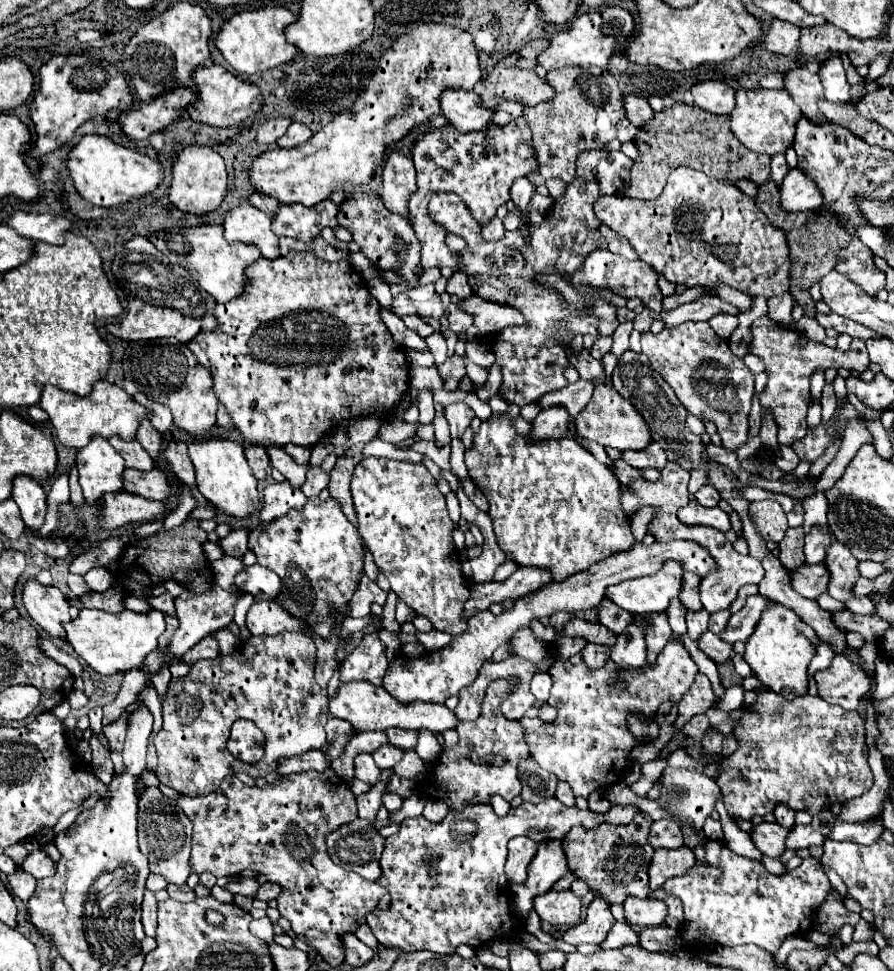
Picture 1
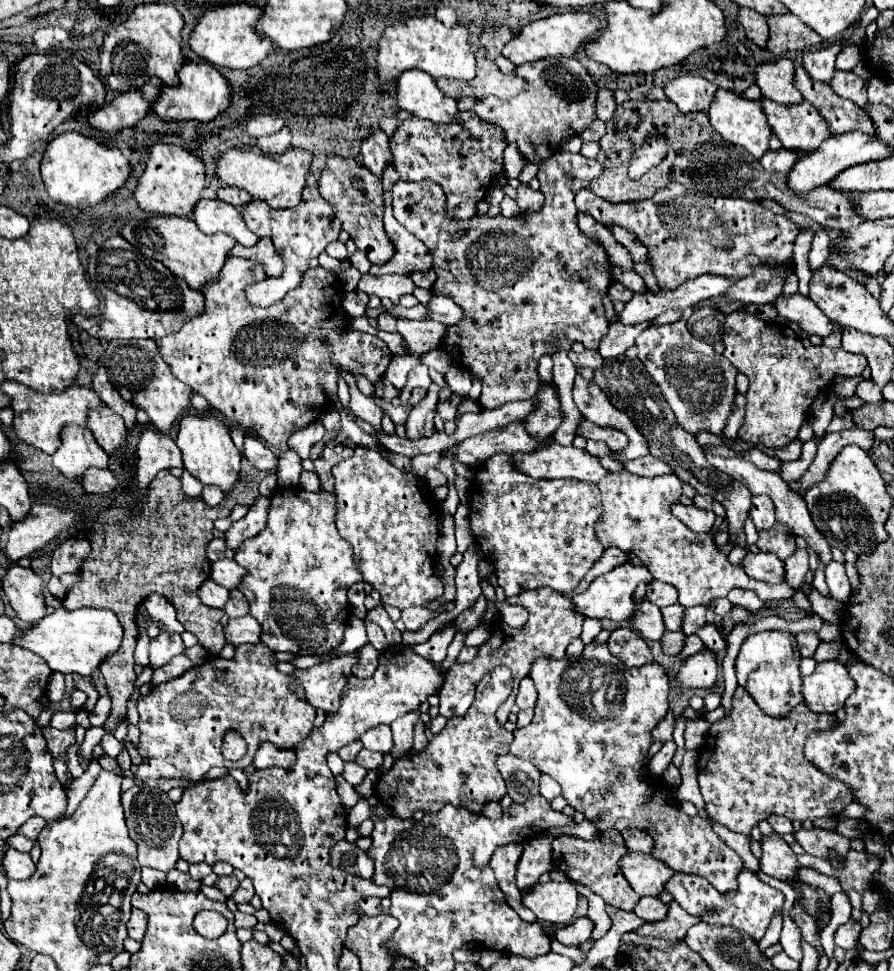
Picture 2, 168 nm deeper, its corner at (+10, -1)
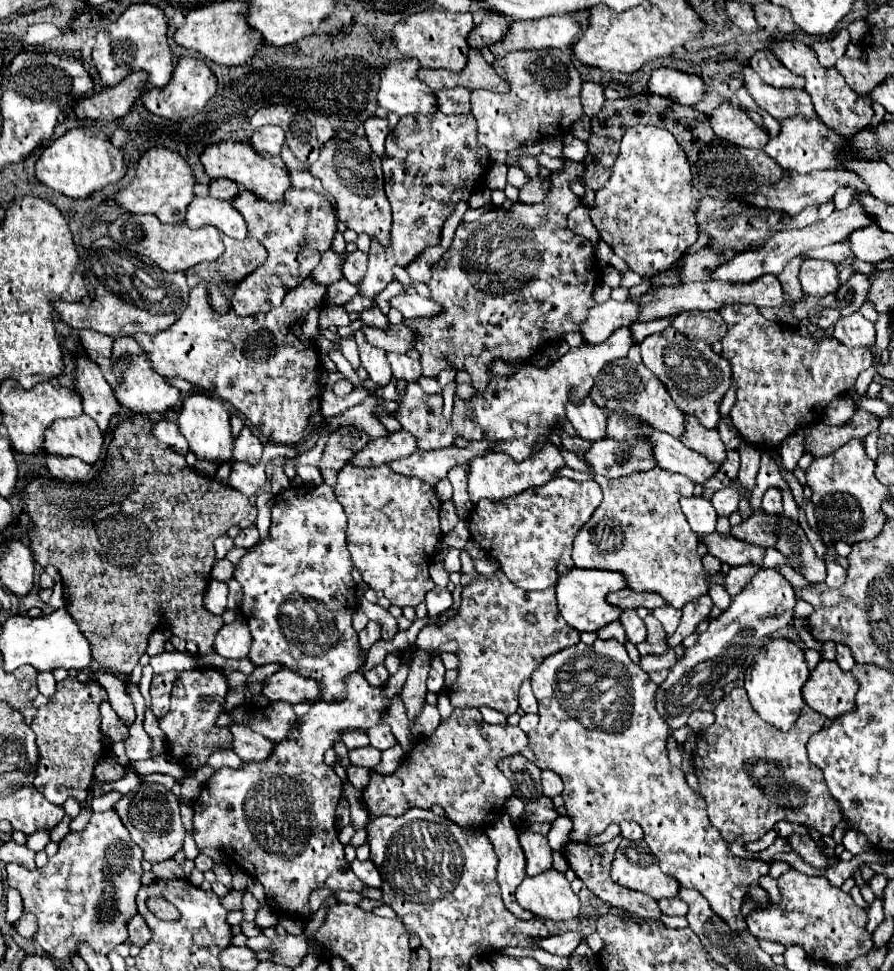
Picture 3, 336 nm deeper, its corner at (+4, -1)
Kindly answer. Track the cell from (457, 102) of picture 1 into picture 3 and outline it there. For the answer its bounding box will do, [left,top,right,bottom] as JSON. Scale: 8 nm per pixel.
[378,59,436,115]

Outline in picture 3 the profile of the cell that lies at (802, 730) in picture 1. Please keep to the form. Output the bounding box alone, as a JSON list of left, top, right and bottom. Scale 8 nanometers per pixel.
[692,687,842,841]

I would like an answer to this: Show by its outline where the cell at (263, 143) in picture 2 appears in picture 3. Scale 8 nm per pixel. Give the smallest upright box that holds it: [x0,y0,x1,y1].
[250,125,284,155]

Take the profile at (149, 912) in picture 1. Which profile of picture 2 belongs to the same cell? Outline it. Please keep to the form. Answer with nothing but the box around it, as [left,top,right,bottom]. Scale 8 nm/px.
[128,909,148,941]

